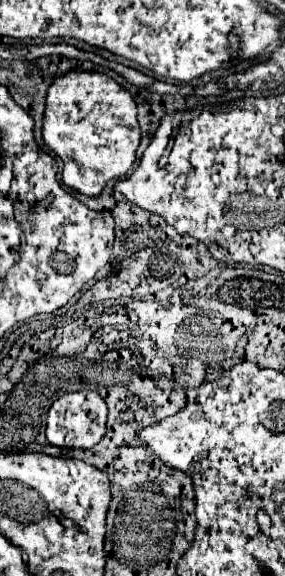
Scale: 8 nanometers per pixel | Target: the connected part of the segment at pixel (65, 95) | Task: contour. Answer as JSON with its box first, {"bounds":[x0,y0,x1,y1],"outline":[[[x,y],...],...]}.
{"bounds":[43,70,141,196],"outline":[[[71,70],[63,76],[57,76],[47,92],[43,140],[63,160],[63,184],[85,196],[99,196],[111,178],[115,180],[127,174],[127,170],[135,162],[135,150],[141,140],[135,100],[129,94],[129,90],[119,86],[113,78],[109,78],[103,72]]]}

